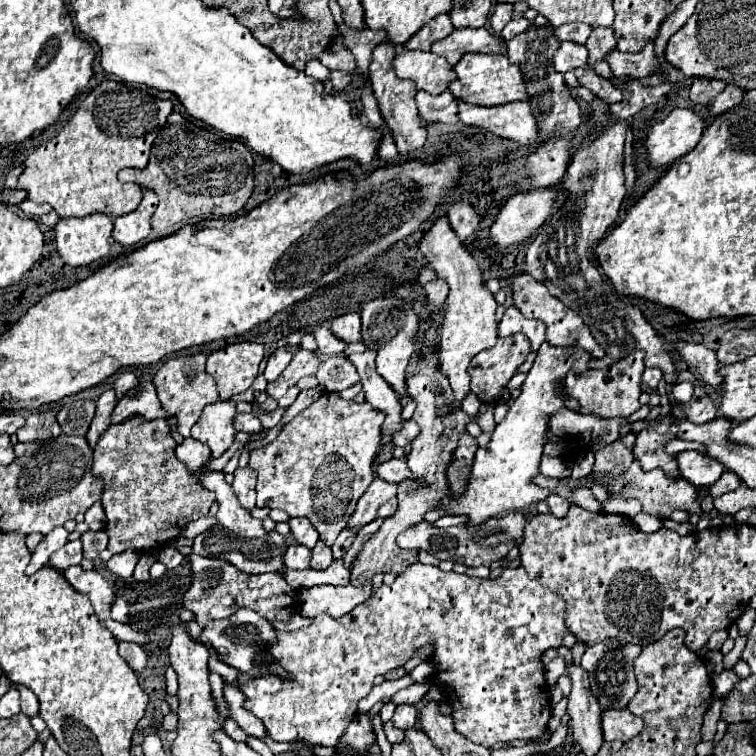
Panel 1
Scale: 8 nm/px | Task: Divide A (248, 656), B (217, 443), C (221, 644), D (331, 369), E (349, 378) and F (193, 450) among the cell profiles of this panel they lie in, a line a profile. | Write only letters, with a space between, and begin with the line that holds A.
A C
B
D E
F

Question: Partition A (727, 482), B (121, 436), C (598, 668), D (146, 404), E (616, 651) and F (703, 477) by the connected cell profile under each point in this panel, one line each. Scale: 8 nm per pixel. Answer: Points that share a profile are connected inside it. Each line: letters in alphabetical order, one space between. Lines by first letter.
A
B
C E
D
F

